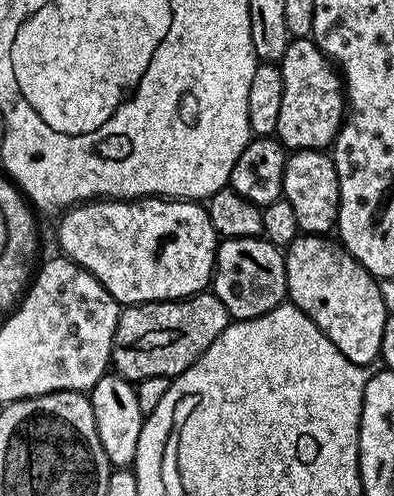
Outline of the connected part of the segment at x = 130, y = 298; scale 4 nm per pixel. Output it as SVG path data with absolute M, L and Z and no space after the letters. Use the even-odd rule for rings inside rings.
M145 196L138 200L89 200L63 213L56 240L67 259L82 266L121 306L153 304L156 300L179 302L207 289L216 268L218 237L203 203Z

